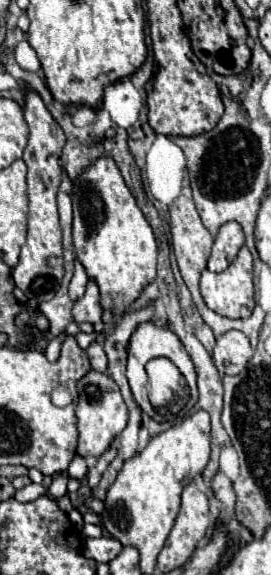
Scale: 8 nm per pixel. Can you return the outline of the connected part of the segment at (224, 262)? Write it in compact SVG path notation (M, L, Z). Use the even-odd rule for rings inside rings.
M226 222L216 234L214 248L208 258L208 270L210 272L226 270L242 246L244 246L242 226L238 222Z

